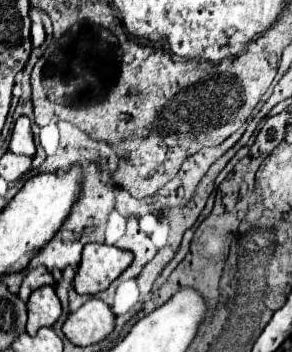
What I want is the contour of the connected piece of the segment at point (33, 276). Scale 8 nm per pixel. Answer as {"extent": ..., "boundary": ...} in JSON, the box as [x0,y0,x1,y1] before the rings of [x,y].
{"extent":[18,265,54,301],"boundary":[[[40,265],[40,267],[36,267],[36,269],[30,269],[30,271],[28,271],[28,275],[26,275],[26,277],[24,277],[24,281],[22,281],[22,287],[20,287],[18,297],[20,297],[22,301],[28,301],[30,293],[32,293],[34,289],[44,287],[44,285],[54,285],[54,279],[52,279],[50,271],[48,271],[48,269],[44,269],[44,267]]]}

